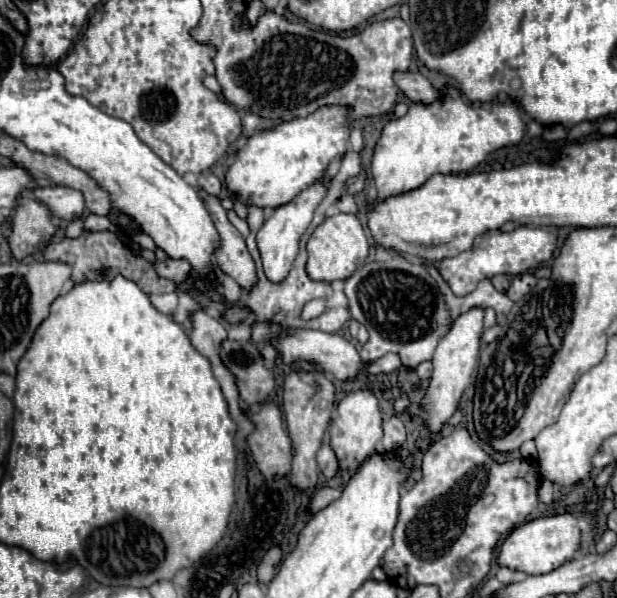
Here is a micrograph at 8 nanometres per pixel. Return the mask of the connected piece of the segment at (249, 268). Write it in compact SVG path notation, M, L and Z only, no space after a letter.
M198 187L198 193L202 195L202 201L214 221L214 227L220 235L220 245L214 251L216 265L230 277L236 279L238 285L250 289L256 285L256 267L254 261L246 249L244 237L238 233L238 229L228 221L226 209L220 205L220 199L214 195L204 193Z

